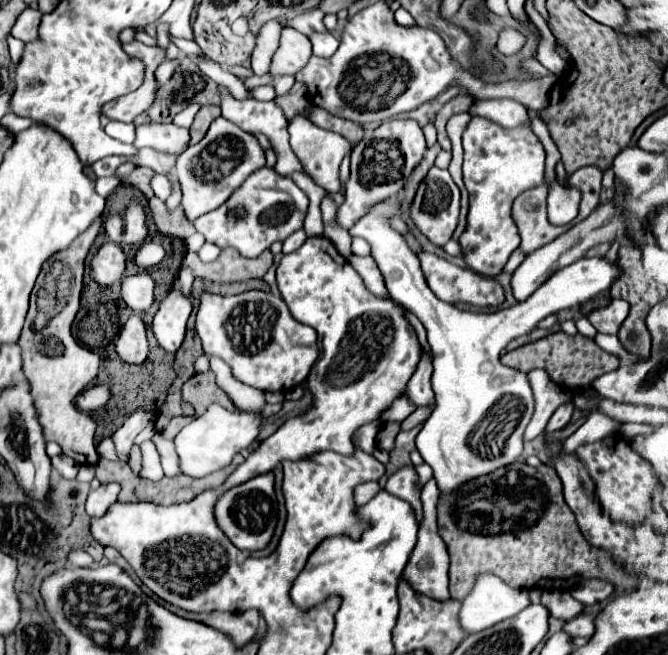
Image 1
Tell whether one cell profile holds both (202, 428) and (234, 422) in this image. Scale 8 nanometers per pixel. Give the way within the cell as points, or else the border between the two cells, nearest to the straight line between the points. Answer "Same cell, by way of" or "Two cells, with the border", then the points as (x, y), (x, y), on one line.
Same cell, by way of (218, 424)

